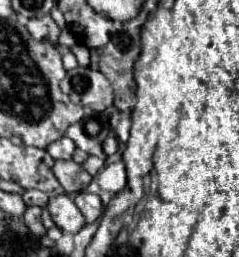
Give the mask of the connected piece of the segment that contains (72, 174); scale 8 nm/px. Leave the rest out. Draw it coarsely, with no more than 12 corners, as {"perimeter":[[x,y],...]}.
{"perimeter":[[73,160],[53,166],[69,194],[83,192],[93,178]]}

